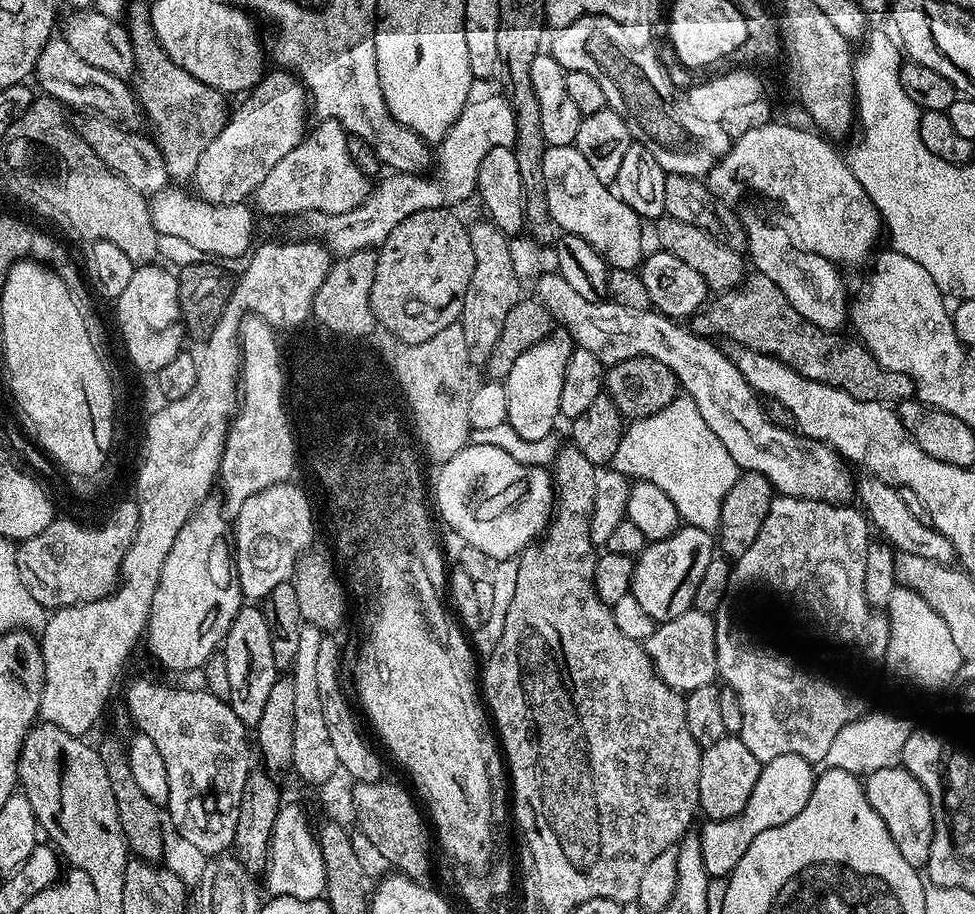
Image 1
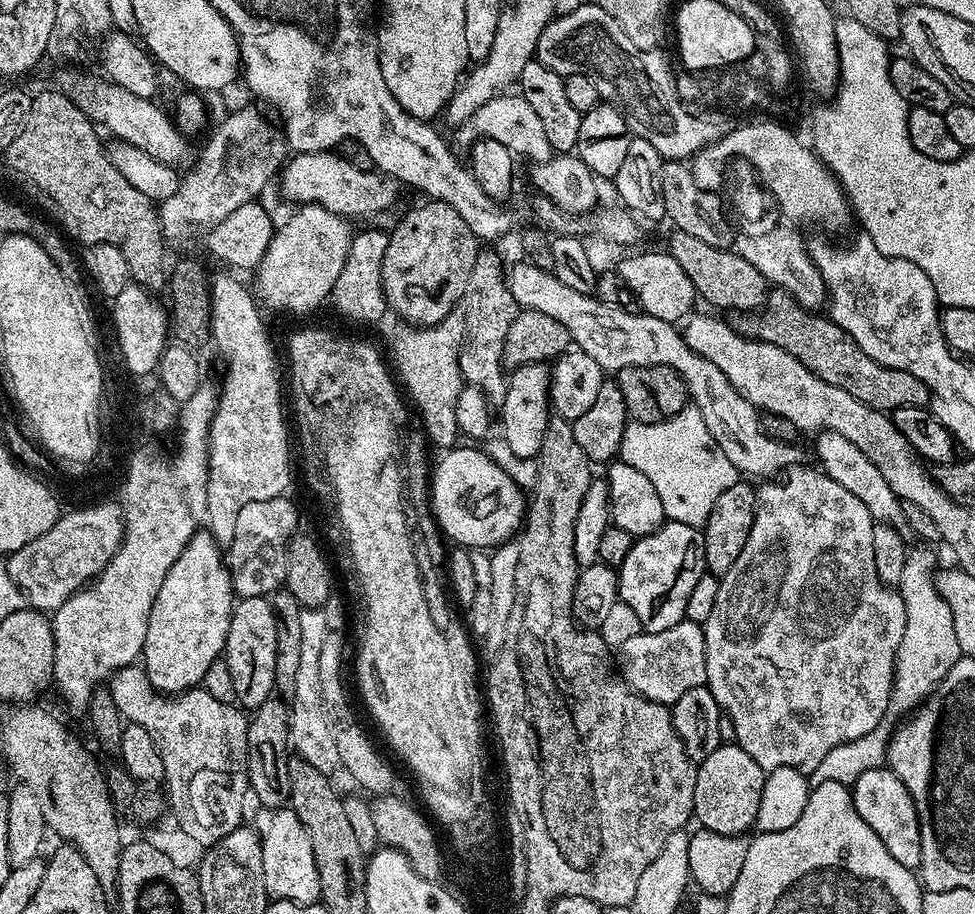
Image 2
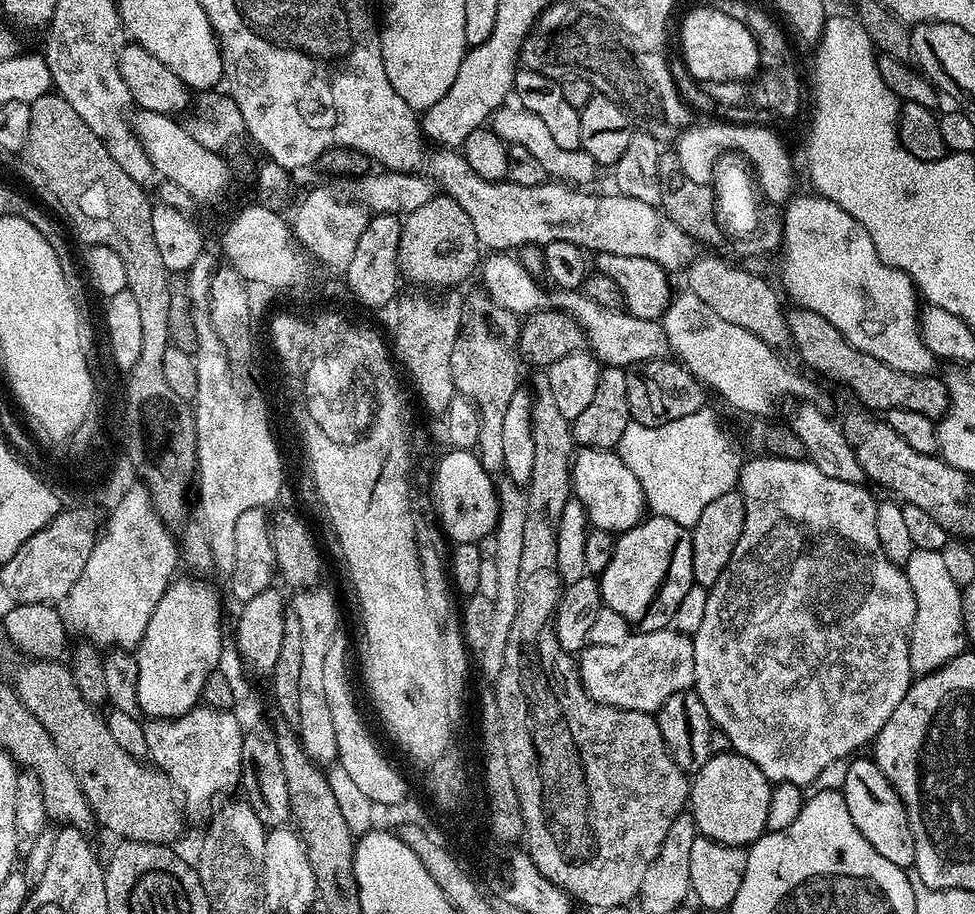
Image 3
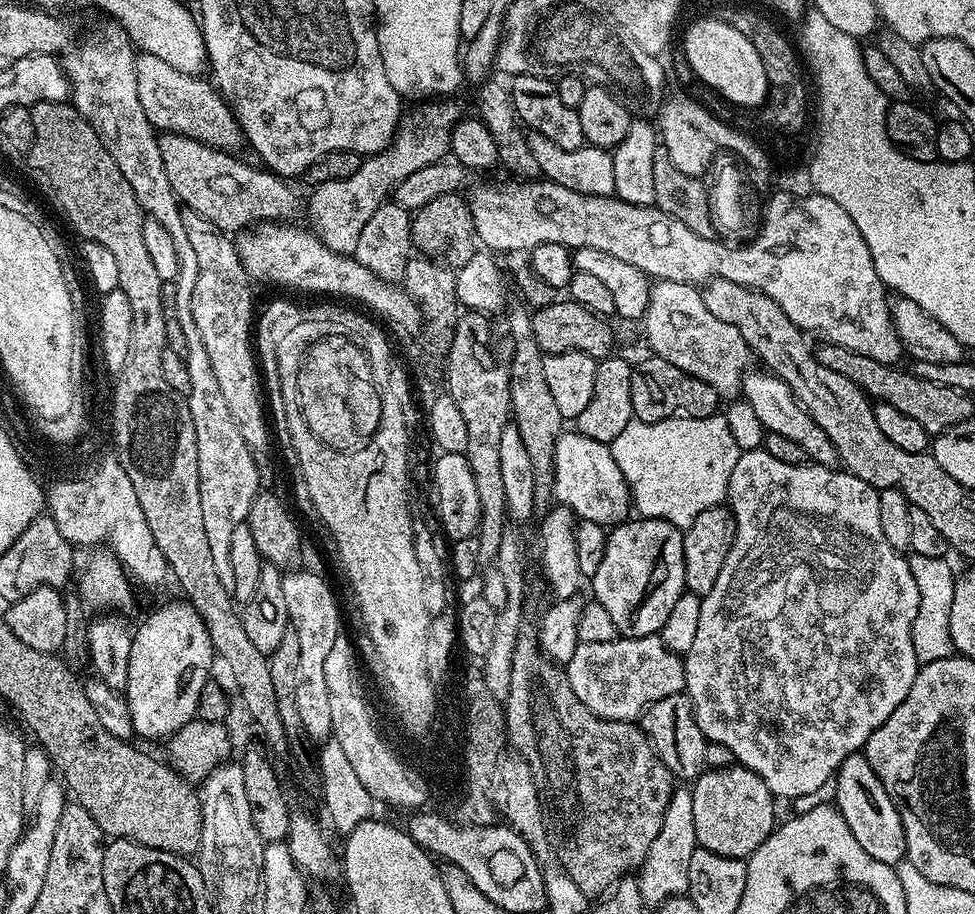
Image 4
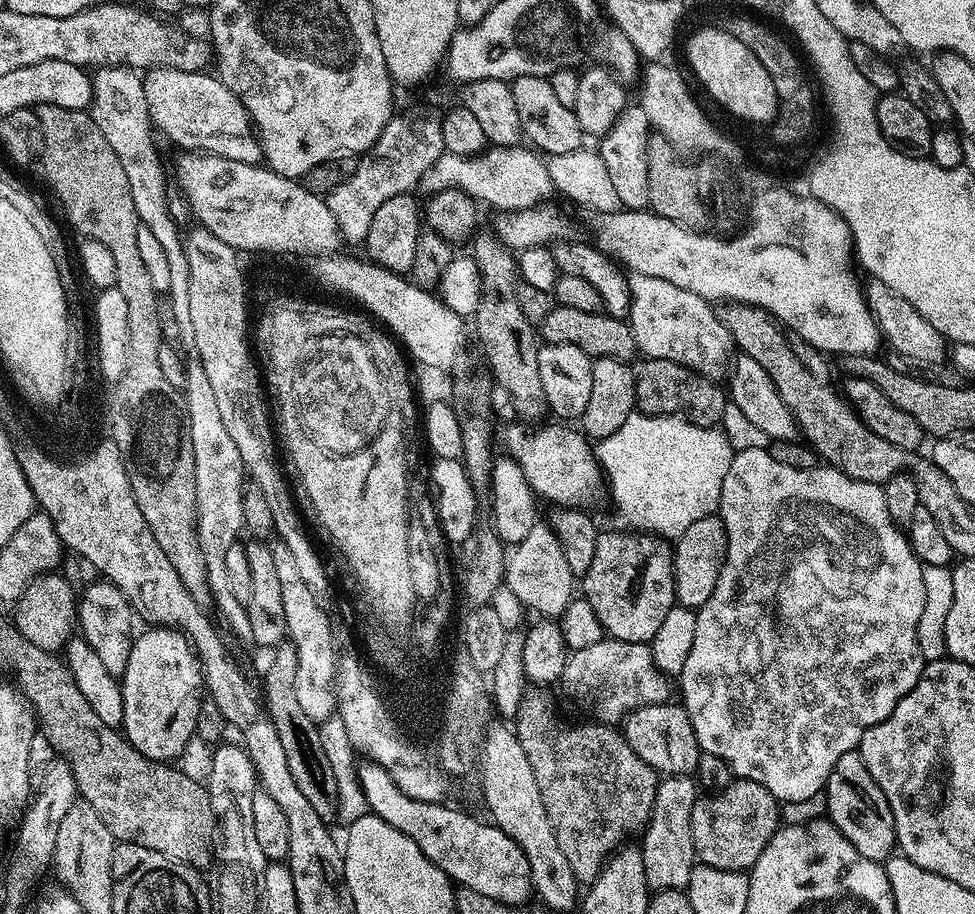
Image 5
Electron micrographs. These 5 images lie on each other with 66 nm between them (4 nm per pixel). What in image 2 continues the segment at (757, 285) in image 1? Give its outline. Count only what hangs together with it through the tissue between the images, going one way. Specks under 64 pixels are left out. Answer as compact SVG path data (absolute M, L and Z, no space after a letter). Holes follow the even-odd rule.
M772 290L758 310L739 313L735 317L734 327L743 336L750 336L754 340L765 340L794 354L794 358L798 358L798 362L802 362L806 370L822 378L822 382L830 382L830 386L838 386L838 390L846 390L846 394L850 394L866 406L878 409L879 412L891 414L896 408L902 406L912 404L915 408L922 408L929 403L928 388L918 378L914 378L914 374L906 374L906 370L883 368L881 364L874 362L874 358L870 358L870 354L866 354L866 350L862 350L862 346L854 342L854 338L850 338L850 334L846 334L846 330L842 330L842 326L835 324L827 315L819 316L820 314L819 311L802 307L789 292Z

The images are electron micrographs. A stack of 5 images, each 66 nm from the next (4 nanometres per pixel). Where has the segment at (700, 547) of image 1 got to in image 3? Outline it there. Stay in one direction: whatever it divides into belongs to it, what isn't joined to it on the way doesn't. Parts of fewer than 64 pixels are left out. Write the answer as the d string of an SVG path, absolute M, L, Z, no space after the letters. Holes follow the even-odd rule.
M655 514L638 526L619 533L610 566L599 573L600 599L610 610L618 610L633 628L653 632L669 627L678 604L694 583L692 529Z

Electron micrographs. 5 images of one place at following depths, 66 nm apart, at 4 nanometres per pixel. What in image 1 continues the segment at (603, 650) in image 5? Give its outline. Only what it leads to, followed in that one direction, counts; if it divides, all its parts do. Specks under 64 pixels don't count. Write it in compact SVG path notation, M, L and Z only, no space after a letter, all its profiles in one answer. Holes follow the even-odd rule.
M690 610L673 620L663 621L646 641L648 656L656 672L675 692L687 694L717 679L716 622L707 612Z

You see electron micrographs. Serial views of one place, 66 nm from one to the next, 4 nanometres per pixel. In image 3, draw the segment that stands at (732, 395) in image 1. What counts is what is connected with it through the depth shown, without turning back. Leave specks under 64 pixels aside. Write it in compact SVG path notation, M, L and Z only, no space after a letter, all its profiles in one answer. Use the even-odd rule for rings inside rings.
M492 252L488 256L481 263L480 274L482 272L485 293L496 305L517 316L551 307L570 314L582 326L592 354L605 367L629 368L642 361L665 359L669 355L668 339L659 321L634 318L621 309L600 306L579 289L555 289L548 294L511 253Z

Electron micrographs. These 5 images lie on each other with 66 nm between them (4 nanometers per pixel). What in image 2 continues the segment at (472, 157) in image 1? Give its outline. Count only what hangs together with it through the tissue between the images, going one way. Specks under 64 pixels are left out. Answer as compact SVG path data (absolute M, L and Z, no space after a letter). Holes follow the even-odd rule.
M501 94L490 98L486 106L478 106L478 110L474 110L469 120L459 125L455 132L454 144L457 149L471 149L477 140L487 138L494 142L502 142L502 146L506 146L506 150L510 150L517 157L529 156L533 165L544 163L554 155L538 114L534 114L530 102L526 102L526 98L519 94Z

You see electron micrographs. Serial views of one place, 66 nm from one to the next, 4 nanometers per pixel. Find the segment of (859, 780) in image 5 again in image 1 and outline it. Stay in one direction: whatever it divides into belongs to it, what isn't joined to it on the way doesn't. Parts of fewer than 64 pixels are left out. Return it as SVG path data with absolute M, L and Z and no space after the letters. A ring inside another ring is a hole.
M897 766L865 775L862 783L874 814L878 814L878 818L886 824L886 830L890 830L890 838L894 840L894 846L898 846L898 854L902 854L910 866L923 869L930 858L932 811L930 798L918 778L911 776L904 767Z

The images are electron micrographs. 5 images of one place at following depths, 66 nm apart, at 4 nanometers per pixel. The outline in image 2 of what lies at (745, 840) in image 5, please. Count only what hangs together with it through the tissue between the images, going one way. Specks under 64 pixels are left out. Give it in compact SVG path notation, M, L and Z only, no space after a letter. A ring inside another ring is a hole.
M720 743L714 750L714 754L699 761L696 770L694 806L692 807L695 823L706 830L727 836L743 833L745 831L743 828L748 823L751 825L756 819L765 775L765 769L760 768L758 762L754 762L754 758L750 758L750 754L746 754L746 750L742 750L739 744Z

